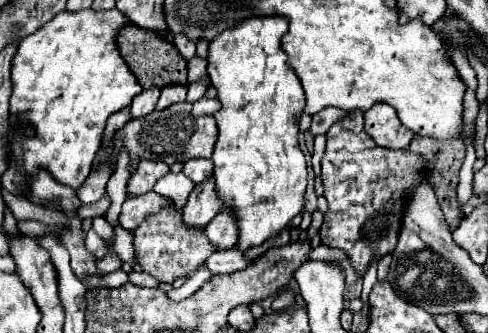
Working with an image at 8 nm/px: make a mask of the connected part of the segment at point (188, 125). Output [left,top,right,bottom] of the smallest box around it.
[96,98,220,170]

